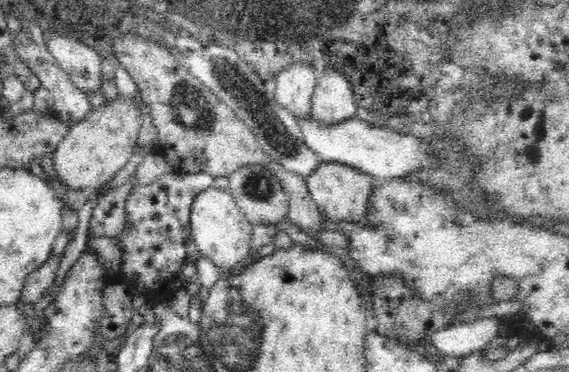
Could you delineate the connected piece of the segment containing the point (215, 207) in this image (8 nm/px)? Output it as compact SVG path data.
M209 187L195 195L191 202L191 237L201 254L211 258L223 274L243 267L251 259L250 233L252 224L240 211L237 202L228 190Z

